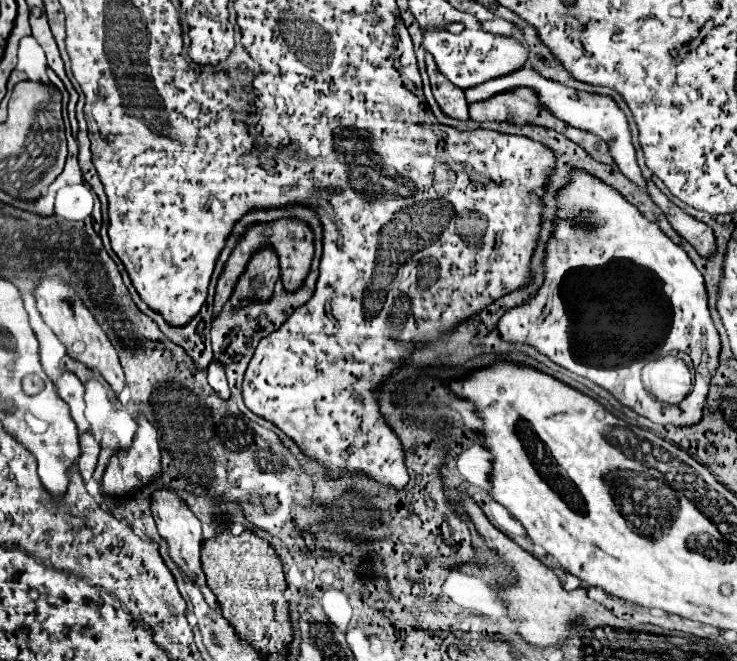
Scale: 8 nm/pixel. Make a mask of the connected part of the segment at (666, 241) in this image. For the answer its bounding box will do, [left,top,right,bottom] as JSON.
[498,168,720,426]

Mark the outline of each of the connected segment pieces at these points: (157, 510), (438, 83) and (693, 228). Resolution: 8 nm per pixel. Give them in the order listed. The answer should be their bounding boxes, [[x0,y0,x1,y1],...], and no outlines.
[[152,488,218,608],[426,56,468,120],[646,180,716,256]]

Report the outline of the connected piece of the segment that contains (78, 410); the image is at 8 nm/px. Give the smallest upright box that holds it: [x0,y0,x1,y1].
[56,370,90,432]

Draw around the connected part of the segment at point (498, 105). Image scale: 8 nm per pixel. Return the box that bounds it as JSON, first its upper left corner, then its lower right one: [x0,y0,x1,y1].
[470,88,570,136]

